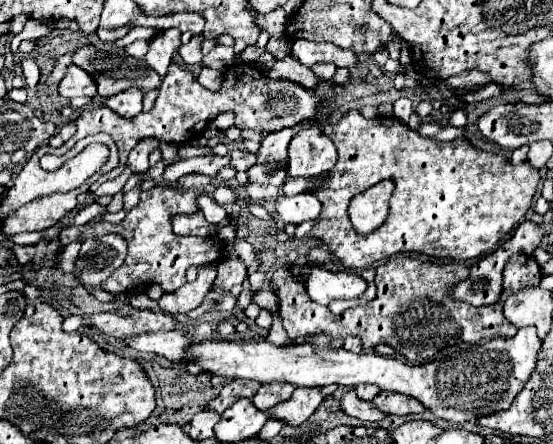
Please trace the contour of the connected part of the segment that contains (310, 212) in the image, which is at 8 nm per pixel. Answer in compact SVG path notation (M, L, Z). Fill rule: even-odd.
M302 193L302 195L294 195L294 197L286 197L282 195L276 201L276 213L282 219L282 223L302 223L302 221L312 221L320 215L320 201L316 199L316 195L310 193Z

